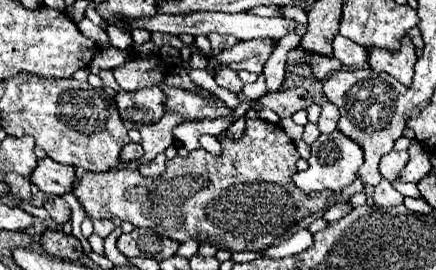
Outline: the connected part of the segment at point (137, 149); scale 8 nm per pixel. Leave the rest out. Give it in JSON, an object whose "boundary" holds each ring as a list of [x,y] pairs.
{"boundary":[[[130,142],[122,148],[120,160],[136,160],[136,158],[140,158],[140,154],[142,154],[142,146],[136,142]]]}

